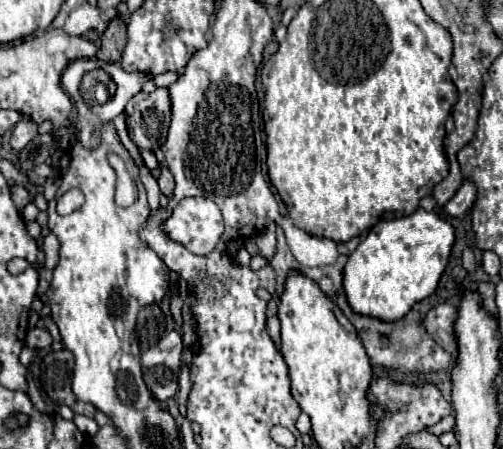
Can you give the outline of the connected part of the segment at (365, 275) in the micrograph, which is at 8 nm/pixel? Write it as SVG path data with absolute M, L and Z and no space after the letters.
M418 209L408 217L378 221L348 257L344 267L342 285L352 311L380 321L402 319L414 303L426 299L438 287L452 243L452 225L424 209Z

